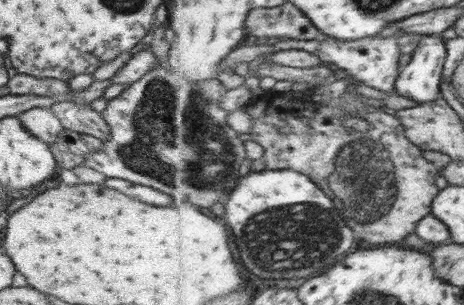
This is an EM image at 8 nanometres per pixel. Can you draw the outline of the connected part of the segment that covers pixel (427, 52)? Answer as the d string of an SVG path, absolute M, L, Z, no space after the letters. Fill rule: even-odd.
M428 35L420 42L420 48L403 68L397 82L402 96L415 99L420 104L442 97L443 74L447 62L448 46L445 36Z

